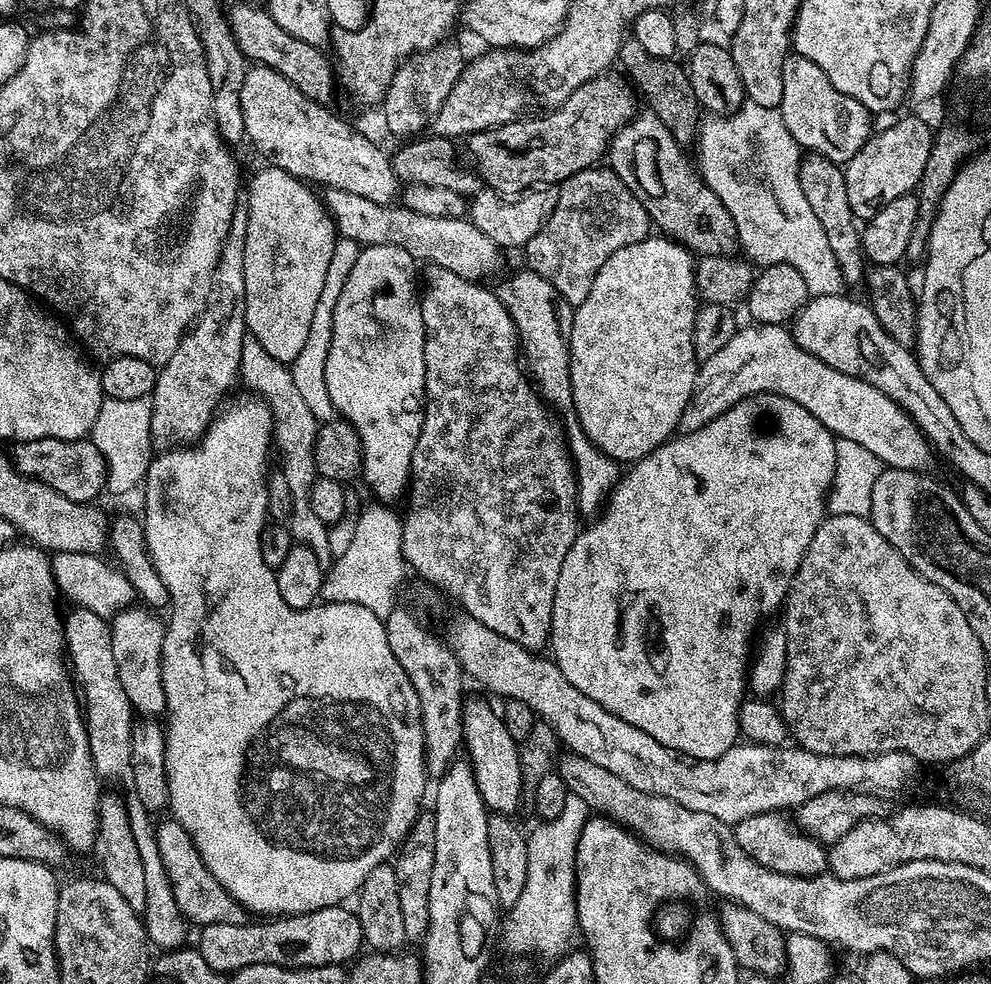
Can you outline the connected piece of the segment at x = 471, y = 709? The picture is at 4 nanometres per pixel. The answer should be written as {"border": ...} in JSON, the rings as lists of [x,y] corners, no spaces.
{"border":[[[465,699],[460,725],[463,728],[463,747],[466,750],[468,747],[466,759],[472,766],[474,782],[478,782],[478,794],[482,794],[484,807],[489,813],[511,817],[524,792],[518,742],[510,738],[503,726],[502,715],[484,700]]]}

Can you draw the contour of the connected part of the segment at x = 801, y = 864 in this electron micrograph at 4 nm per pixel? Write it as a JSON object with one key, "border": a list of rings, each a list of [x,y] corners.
{"border":[[[763,812],[735,825],[736,841],[756,864],[787,876],[819,876],[829,871],[825,845],[800,829],[791,815],[784,812]]]}

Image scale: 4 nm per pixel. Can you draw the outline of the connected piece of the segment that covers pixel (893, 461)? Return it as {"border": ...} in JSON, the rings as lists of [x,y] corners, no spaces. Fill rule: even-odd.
{"border":[[[755,322],[749,325],[749,328],[737,330],[718,354],[699,365],[691,402],[684,408],[678,425],[681,433],[697,432],[753,394],[771,394],[798,402],[810,410],[822,426],[831,430],[833,436],[858,442],[858,446],[870,450],[881,465],[911,472],[927,469],[934,457],[927,438],[889,396],[882,394],[882,390],[826,366],[799,348],[785,325]]]}

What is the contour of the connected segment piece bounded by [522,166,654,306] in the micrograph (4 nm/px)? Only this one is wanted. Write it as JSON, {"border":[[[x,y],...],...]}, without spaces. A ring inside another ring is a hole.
{"border":[[[593,166],[584,168],[578,174],[574,174],[570,178],[566,178],[564,183],[559,185],[556,194],[556,205],[550,214],[550,218],[542,226],[542,230],[538,230],[538,234],[534,234],[534,238],[530,238],[530,242],[525,244],[522,252],[528,255],[527,267],[533,272],[537,272],[542,278],[546,278],[546,282],[550,282],[550,286],[554,286],[554,290],[558,290],[558,294],[570,305],[578,305],[586,302],[586,294],[590,294],[590,286],[594,286],[594,278],[602,270],[602,262],[606,262],[606,258],[610,258],[610,254],[614,254],[614,250],[622,250],[622,246],[630,246],[634,242],[642,242],[653,231],[654,225],[651,218],[646,212],[646,207],[642,202],[634,196],[627,188],[626,182],[622,182],[622,178],[618,178],[618,174],[612,172],[607,166]]]}

